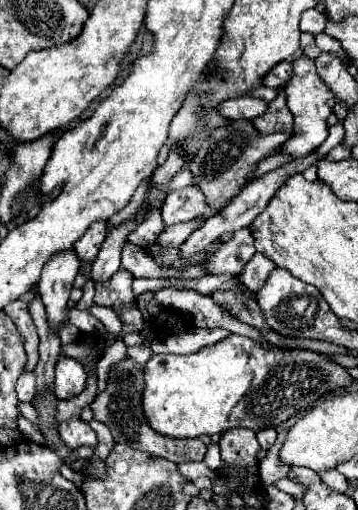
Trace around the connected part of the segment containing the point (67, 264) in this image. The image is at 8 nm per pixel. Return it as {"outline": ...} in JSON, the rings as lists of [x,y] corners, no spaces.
{"outline":[[[76,251],[58,253],[48,259],[48,265],[42,269],[42,277],[38,281],[38,291],[42,295],[42,303],[48,313],[48,323],[54,331],[66,321],[66,305],[72,291],[72,281],[78,275],[80,261],[76,261]]]}

